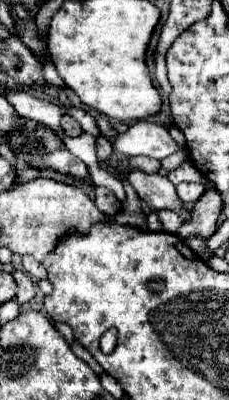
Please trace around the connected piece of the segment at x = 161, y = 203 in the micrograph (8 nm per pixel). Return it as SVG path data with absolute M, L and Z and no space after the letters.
M133 169L127 173L127 179L131 183L131 187L137 191L137 195L155 211L161 209L175 209L183 215L183 219L187 221L187 217L191 217L191 213L183 207L183 203L179 203L179 197L175 193L175 185L159 173L143 173L139 169Z

